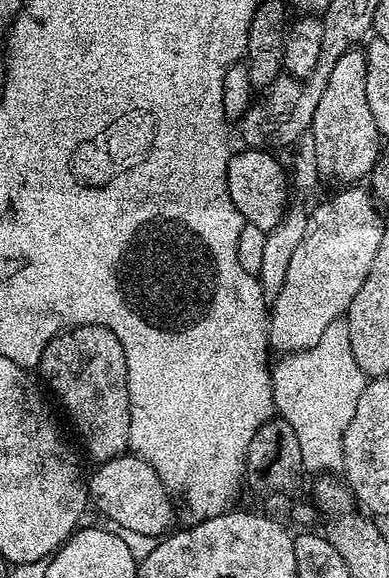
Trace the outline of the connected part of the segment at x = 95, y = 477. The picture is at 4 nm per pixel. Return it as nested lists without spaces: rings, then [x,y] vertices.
[[[124,454],[102,461],[96,468],[99,469],[89,476],[89,500],[105,519],[116,524],[116,529],[162,538],[176,527],[172,497],[149,462],[134,454]]]

